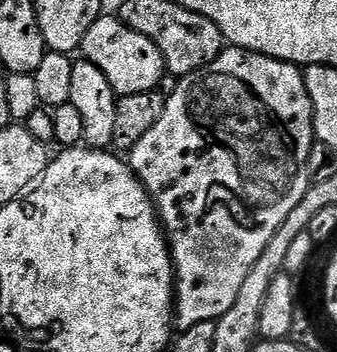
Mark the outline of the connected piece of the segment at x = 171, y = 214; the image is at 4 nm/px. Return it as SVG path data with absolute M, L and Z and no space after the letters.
M228 46L207 67L197 69L193 73L182 76L176 85L176 91L166 96L161 117L157 117L157 125L137 141L129 152L129 166L136 179L143 184L147 194L159 216L167 246L171 251L173 264L173 323L179 331L189 329L201 321L214 323L215 320L230 309L237 292L245 282L249 269L261 257L265 245L273 238L273 233L281 229L285 217L293 213L295 206L305 197L308 189L307 158L312 143L316 142L315 123L313 121L313 105L309 93L305 89L302 70L296 64L286 63L273 57L258 55L252 51L243 51L239 47Z

